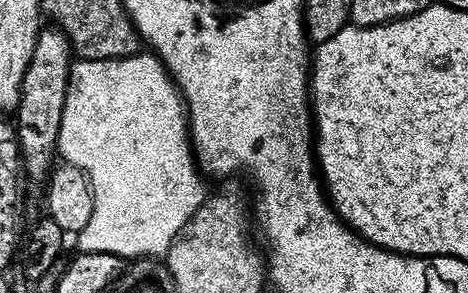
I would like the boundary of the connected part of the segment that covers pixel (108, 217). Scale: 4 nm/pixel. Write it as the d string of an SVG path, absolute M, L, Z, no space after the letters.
M140 51L134 53L131 57L118 57L104 61L79 59L72 64L67 94L65 95L65 111L61 115L61 131L59 132L57 153L66 164L75 165L78 169L83 170L83 174L89 179L93 191L93 213L90 215L90 221L86 223L75 239L80 252L116 254L118 257L131 261L162 258L166 256L168 247L172 245L173 239L180 233L181 227L185 223L189 223L189 219L195 214L197 207L202 203L205 196L203 185L199 182L201 170L191 147L185 102L179 92L178 85L172 81L170 73L163 66L163 62L151 51Z

